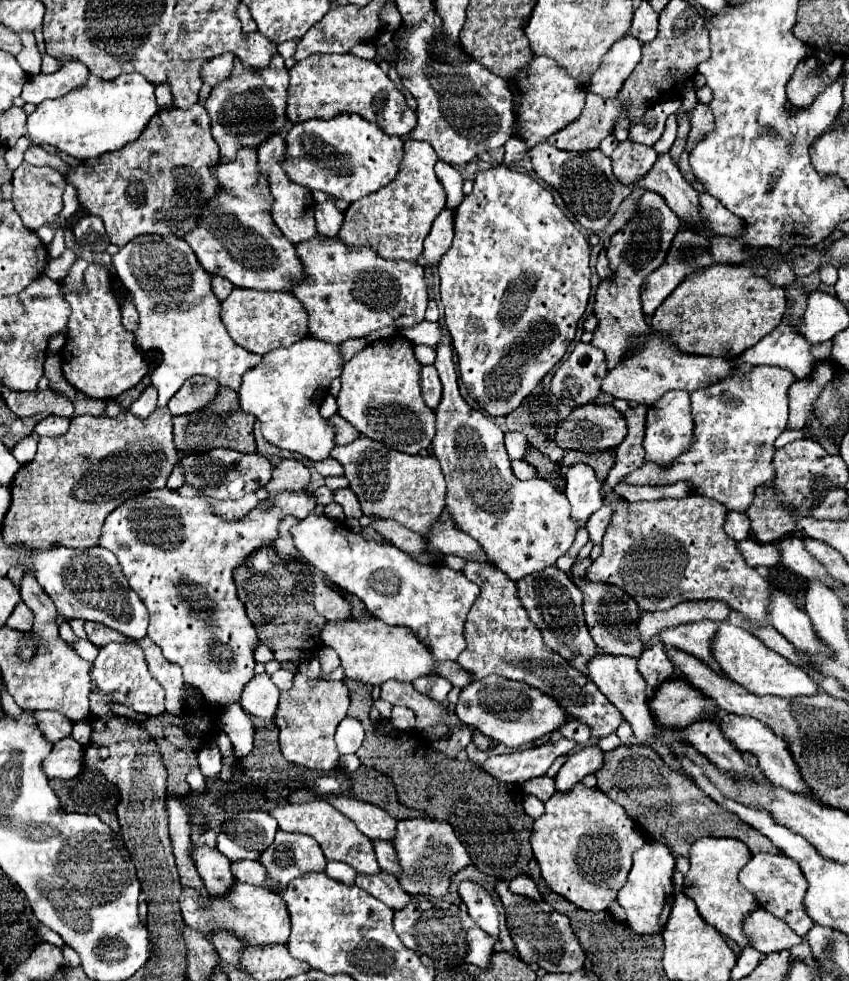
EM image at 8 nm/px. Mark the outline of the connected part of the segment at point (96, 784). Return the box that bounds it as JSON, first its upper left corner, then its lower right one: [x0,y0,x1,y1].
[52,762,120,832]

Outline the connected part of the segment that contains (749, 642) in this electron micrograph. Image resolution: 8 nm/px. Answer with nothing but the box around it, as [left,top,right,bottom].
[710,622,818,698]

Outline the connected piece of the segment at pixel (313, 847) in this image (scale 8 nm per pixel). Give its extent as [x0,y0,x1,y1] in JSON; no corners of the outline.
[260,830,326,890]

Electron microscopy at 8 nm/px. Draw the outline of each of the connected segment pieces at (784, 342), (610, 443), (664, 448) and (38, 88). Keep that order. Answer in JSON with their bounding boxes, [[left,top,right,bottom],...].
[[736,324,812,380],[554,404,628,452],[644,390,692,464],[20,60,88,104]]

